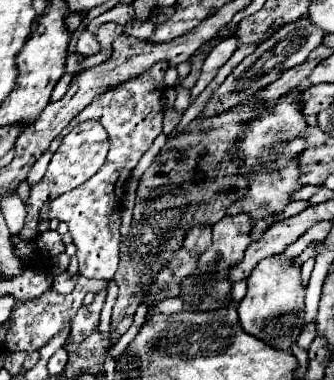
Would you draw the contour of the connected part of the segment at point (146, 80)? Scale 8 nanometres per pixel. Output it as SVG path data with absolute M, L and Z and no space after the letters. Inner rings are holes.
M165 62L151 66L139 78L125 82L123 86L107 90L95 102L91 102L79 116L71 120L71 124L79 124L85 120L97 120L105 126L109 134L109 154L105 164L99 168L91 180L83 186L77 186L69 194L55 198L49 206L43 208L41 218L59 218L69 224L69 232L73 234L79 258L79 274L85 278L101 278L111 280L117 272L119 264L119 228L121 228L121 200L125 194L125 182L129 180L133 168L139 158L149 150L153 140L161 134L163 106L161 96L165 90L163 74L167 70Z

